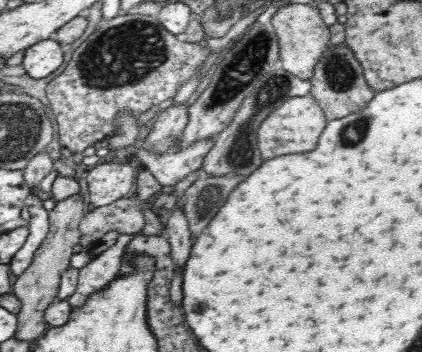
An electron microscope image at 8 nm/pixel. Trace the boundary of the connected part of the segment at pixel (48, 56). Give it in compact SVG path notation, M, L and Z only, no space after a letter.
M48 39L37 42L24 50L21 64L28 76L32 78L44 78L58 70L64 62L64 52L58 41Z

